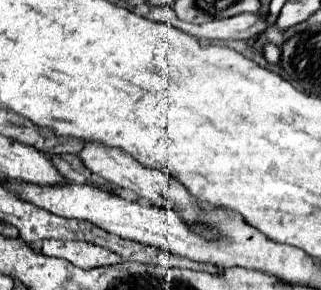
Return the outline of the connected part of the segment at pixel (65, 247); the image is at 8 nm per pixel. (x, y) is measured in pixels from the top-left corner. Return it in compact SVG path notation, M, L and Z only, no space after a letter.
M46 239L42 243L42 253L48 257L66 259L68 263L74 263L80 269L94 269L94 267L102 267L102 265L122 263L120 255L116 255L114 251L102 249L102 247L86 243L86 241Z

